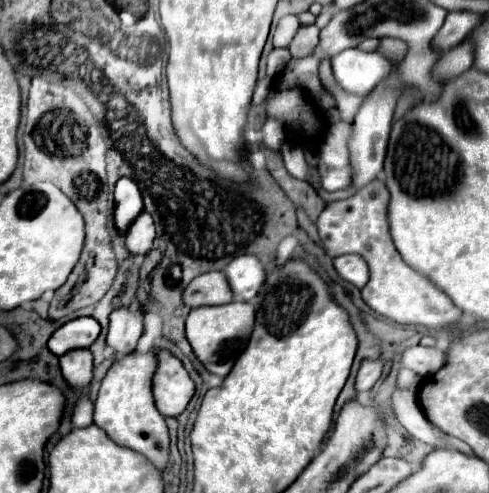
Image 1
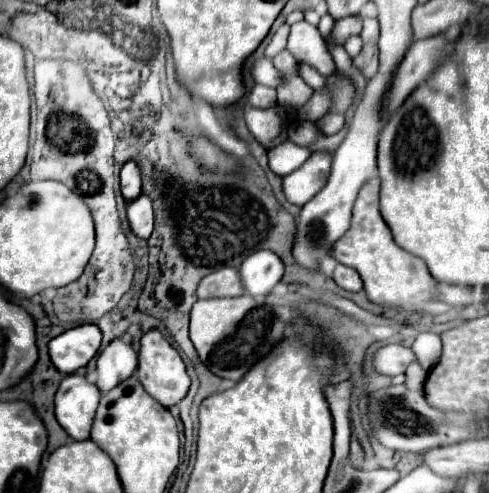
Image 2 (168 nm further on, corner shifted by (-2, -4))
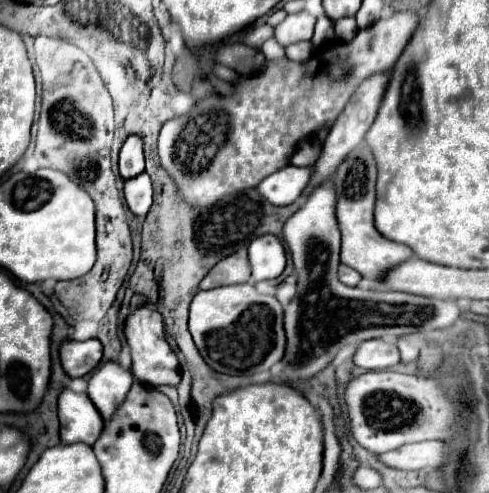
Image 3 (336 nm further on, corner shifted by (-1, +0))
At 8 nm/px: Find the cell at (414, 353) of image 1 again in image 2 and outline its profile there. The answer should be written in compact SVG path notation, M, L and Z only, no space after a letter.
M387 344L373 354L373 368L379 374L385 376L397 376L407 370L407 366L415 360L415 354L411 348L405 348L401 344Z

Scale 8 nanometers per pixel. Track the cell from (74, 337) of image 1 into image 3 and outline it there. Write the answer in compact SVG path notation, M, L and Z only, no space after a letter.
M98 338L92 340L66 340L60 344L60 364L70 378L80 378L92 372L102 358L102 344Z

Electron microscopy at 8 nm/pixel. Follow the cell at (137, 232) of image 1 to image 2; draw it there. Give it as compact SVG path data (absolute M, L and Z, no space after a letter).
M137 196L135 200L127 202L127 218L131 224L131 230L141 236L149 238L153 232L153 206L149 196Z

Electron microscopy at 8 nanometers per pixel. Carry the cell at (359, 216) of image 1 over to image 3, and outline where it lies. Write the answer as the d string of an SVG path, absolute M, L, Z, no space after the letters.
M368 148L354 150L338 166L334 176L338 188L338 224L342 228L342 252L340 262L358 270L372 282L382 282L384 276L398 264L414 258L414 252L406 244L384 238L374 226L374 204L376 204L376 162Z

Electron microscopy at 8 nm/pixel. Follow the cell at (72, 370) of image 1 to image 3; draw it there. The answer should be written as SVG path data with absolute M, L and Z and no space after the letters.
M64 388L58 396L58 416L60 416L60 440L64 444L94 444L98 432L104 428L104 418L94 408L88 394L78 394Z

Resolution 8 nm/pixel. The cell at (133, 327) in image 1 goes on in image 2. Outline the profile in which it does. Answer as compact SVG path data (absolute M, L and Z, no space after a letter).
M121 338L113 340L97 358L97 382L95 386L101 392L115 388L123 380L131 378L137 368L137 354L131 344L125 344Z

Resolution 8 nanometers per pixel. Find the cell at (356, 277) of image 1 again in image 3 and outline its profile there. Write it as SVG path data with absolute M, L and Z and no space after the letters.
M340 264L340 268L338 268L338 278L342 284L348 284L348 286L358 286L358 282L362 280L362 276L356 270L352 270L344 264Z

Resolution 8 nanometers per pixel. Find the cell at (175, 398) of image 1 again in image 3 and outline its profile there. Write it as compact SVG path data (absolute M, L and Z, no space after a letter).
M142 306L142 308L134 310L126 318L124 334L126 334L130 350L132 350L132 374L134 374L136 380L146 382L150 386L178 386L180 384L178 356L174 354L174 350L166 342L160 312L150 310L148 306Z

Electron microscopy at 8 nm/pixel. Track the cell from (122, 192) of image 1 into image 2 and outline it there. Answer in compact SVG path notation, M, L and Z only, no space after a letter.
M127 160L121 168L121 192L127 202L141 194L141 172L139 164L135 164L133 160Z

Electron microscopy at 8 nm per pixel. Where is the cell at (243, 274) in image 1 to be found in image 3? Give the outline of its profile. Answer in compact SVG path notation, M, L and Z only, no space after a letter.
M260 236L248 246L248 258L252 266L252 280L278 278L286 268L286 252L276 236Z

